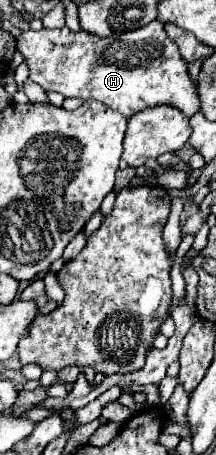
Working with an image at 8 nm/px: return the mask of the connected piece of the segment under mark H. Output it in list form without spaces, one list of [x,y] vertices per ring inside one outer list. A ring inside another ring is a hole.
[[[152,21],[134,31],[124,31],[120,35],[108,35],[108,37],[98,37],[84,29],[74,33],[68,27],[42,29],[42,31],[30,29],[30,31],[22,31],[20,37],[16,39],[16,43],[18,43],[18,51],[28,61],[30,79],[34,83],[38,83],[46,93],[58,91],[64,97],[80,97],[82,101],[96,99],[96,101],[104,103],[106,107],[112,107],[114,111],[122,113],[126,119],[148,107],[156,107],[156,105],[176,107],[186,117],[192,117],[200,109],[198,91],[188,75],[188,67],[186,67],[184,59],[180,57],[176,43],[172,43],[172,39],[168,39],[164,25],[160,25],[158,21]]]

